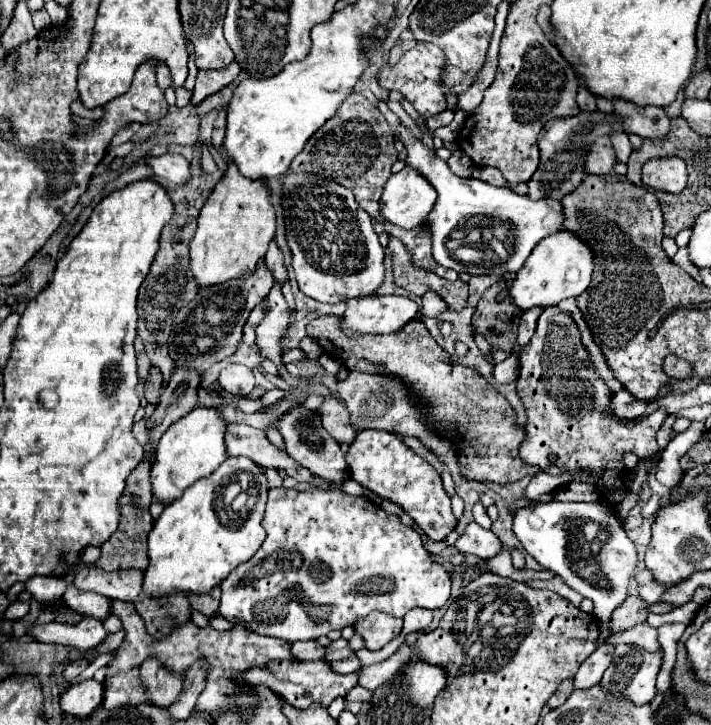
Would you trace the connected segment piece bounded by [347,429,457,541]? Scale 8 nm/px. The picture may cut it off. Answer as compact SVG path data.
M377 429L359 431L355 443L349 447L347 465L353 481L381 497L399 503L433 541L445 539L455 529L457 521L451 513L451 499L443 489L439 473L393 433Z

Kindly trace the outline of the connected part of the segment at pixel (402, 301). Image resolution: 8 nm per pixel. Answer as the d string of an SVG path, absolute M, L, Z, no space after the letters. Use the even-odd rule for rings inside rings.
M371 295L349 299L343 315L343 327L355 333L395 333L407 321L415 319L417 305L407 297Z

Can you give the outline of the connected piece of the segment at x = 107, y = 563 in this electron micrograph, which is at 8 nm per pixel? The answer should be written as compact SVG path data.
M141 461L137 469L129 475L125 493L121 495L119 509L121 509L121 521L117 531L101 545L101 557L91 563L93 567L99 567L103 571L119 571L119 569L147 569L149 565L149 555L147 555L147 533L153 527L153 517L149 513L149 505L153 503L153 491L151 491L151 461Z

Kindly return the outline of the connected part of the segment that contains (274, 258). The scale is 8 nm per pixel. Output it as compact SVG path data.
M275 241L269 245L269 251L265 255L265 263L273 271L275 281L283 283L287 279L287 269L285 269L285 263L283 263L283 251L279 249L279 245Z

